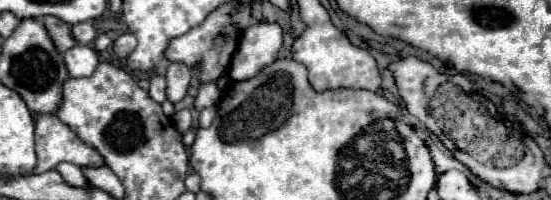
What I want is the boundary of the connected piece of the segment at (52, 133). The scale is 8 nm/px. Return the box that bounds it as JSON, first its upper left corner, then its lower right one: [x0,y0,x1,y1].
[32,115,104,173]

